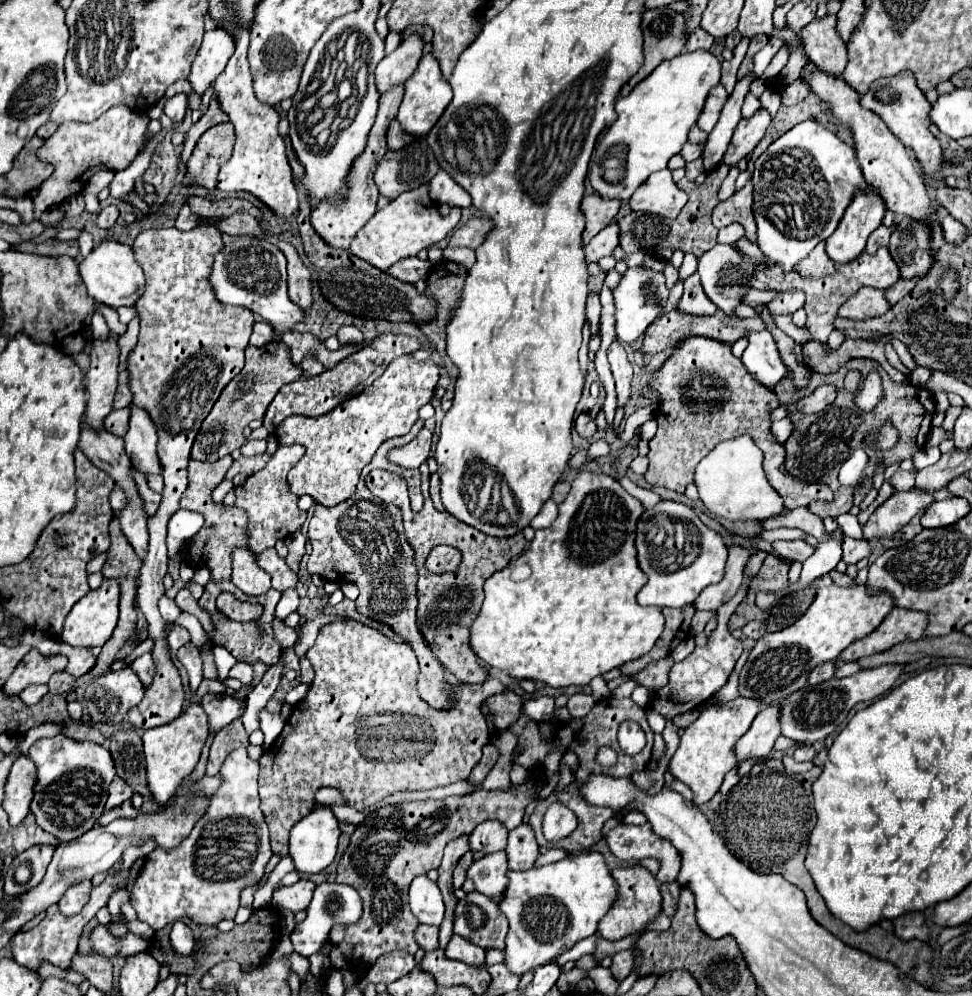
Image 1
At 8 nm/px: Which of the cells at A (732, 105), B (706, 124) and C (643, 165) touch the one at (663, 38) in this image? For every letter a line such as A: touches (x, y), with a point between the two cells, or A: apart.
A: apart
B: apart
C: touches (651, 73)

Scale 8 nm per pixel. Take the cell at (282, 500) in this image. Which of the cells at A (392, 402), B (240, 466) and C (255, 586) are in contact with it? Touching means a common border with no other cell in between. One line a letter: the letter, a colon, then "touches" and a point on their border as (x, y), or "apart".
A: touches (293, 466)
B: touches (260, 468)
C: touches (251, 551)

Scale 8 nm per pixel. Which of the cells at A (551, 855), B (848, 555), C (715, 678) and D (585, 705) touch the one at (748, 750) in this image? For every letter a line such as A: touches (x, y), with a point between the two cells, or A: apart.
A: apart
B: apart
C: apart
D: apart

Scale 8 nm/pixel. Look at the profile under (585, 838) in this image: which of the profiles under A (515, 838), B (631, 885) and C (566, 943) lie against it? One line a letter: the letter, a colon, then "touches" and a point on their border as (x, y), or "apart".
A: touches (534, 834)
B: apart
C: touches (579, 853)

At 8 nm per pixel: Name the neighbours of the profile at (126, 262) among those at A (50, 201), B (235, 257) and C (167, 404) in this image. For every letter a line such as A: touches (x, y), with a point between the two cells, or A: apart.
A: apart
B: apart
C: touches (143, 274)

